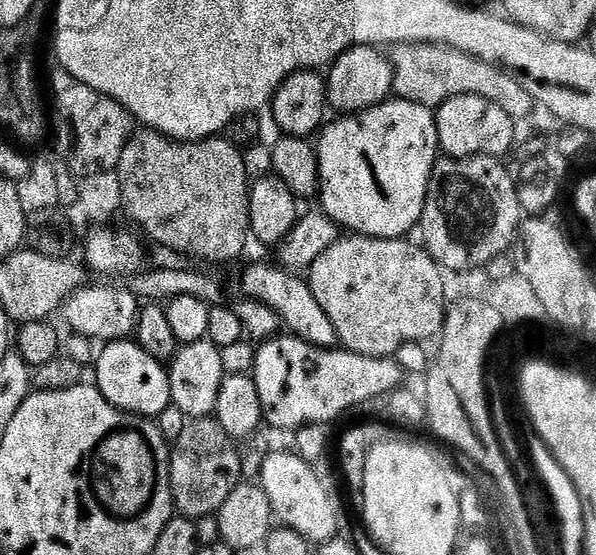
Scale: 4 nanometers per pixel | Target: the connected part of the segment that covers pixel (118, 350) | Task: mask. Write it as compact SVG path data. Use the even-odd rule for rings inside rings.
M137 341L107 342L101 350L96 385L99 392L113 406L125 410L127 414L136 414L147 420L153 419L153 414L162 414L166 409L171 409L167 367L153 359Z

